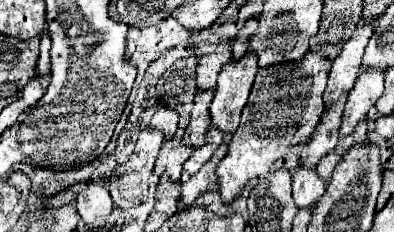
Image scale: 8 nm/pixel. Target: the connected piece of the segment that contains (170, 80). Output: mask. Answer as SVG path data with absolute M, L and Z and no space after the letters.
M126 44L126 58L130 58L134 51L146 52L151 50L150 52L154 52L153 54L153 62L150 65L150 69L146 71L146 75L144 75L144 79L142 79L142 83L138 84L137 94L135 95L134 100L131 100L132 109L131 113L127 119L127 123L125 124L123 130L118 135L116 147L113 149L113 152L106 149L102 153L96 157L94 161L99 162L94 173L88 178L88 181L80 187L80 191L84 190L91 183L94 184L104 184L109 182L114 169L118 165L125 163L132 153L134 153L135 144L140 132L149 127L150 120L154 113L157 110L157 107L162 107L162 105L166 105L168 109L174 109L178 115L180 115L180 127L184 127L186 123L188 123L188 117L190 117L190 111L192 111L192 99L194 99L194 95L196 95L196 84L197 84L197 93L198 91L198 83L196 83L196 67L198 67L198 61L200 61L200 57L204 57L204 55L210 55L210 53L214 53L216 51L215 45L204 45L199 48L191 48L196 51L196 55L184 55L184 57L178 57L178 59L172 59L172 63L160 63L160 61L156 61L156 59L160 59L160 57L166 57L166 48L161 48L159 45L127 45Z

